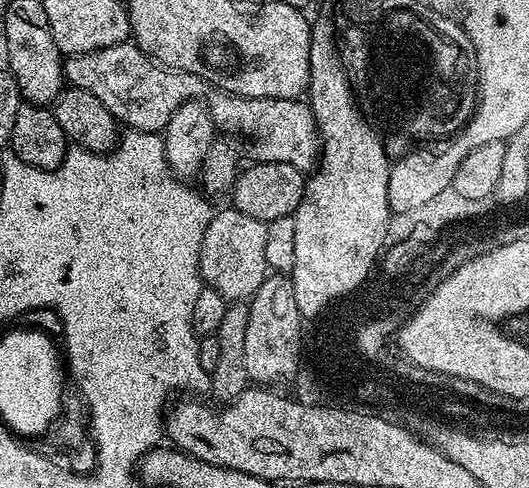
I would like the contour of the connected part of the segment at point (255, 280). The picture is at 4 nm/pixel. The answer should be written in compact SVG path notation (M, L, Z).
M227 207L213 212L210 227L206 227L200 252L200 276L207 288L218 291L229 303L240 303L251 299L269 276L266 263L266 231L265 222L250 219L250 215L242 215L234 207Z

